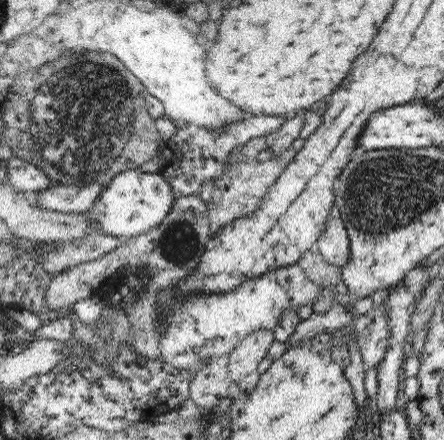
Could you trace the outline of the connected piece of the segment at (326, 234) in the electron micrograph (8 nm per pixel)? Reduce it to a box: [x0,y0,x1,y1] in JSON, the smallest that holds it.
[314,213,350,268]

